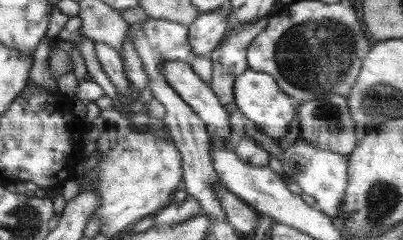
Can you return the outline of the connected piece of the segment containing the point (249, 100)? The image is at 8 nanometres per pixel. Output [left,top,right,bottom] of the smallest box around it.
[233,68,296,140]

